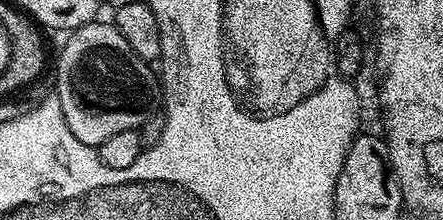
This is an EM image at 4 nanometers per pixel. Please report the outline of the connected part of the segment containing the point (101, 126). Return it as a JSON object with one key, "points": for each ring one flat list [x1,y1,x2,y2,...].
{"points":[[92,21,84,27,66,36,67,44,59,55,59,64,55,67,55,87,57,98,67,128,73,133,76,143,84,143,93,148,98,148,107,138,114,137,116,133,134,131,151,116,153,104,151,95,147,90,151,87,151,71,148,64,133,49,129,49,129,41,121,37,121,33,110,22,99,23]]}

